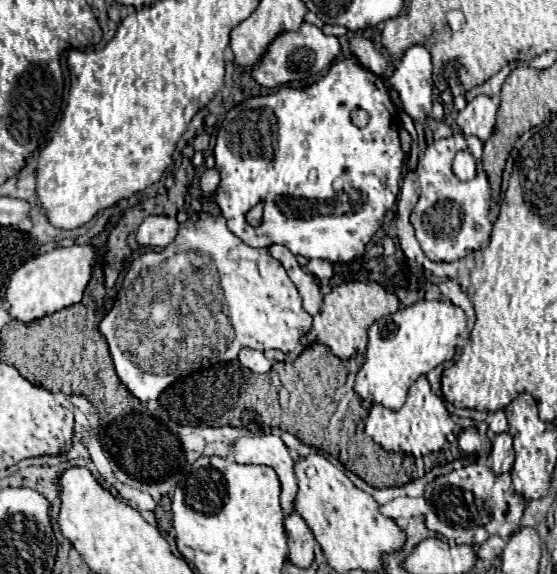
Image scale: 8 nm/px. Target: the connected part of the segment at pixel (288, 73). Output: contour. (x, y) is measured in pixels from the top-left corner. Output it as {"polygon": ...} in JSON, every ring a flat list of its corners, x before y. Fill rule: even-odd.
{"polygon":[[304,22,300,26,300,30,278,34,272,40,272,44,266,48,262,60,250,70,250,76,260,86,276,88,276,86,282,86,286,82,302,80,302,78,308,78,312,74,322,72,324,68,328,68,336,60,338,54,340,54,340,42,336,36,326,36,318,26]]}

